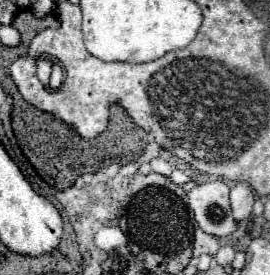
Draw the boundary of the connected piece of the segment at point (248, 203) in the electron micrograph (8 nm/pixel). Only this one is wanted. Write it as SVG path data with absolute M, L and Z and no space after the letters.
M236 184L230 190L230 204L232 204L232 214L236 222L248 220L252 216L252 204L254 204L254 194L248 184Z

